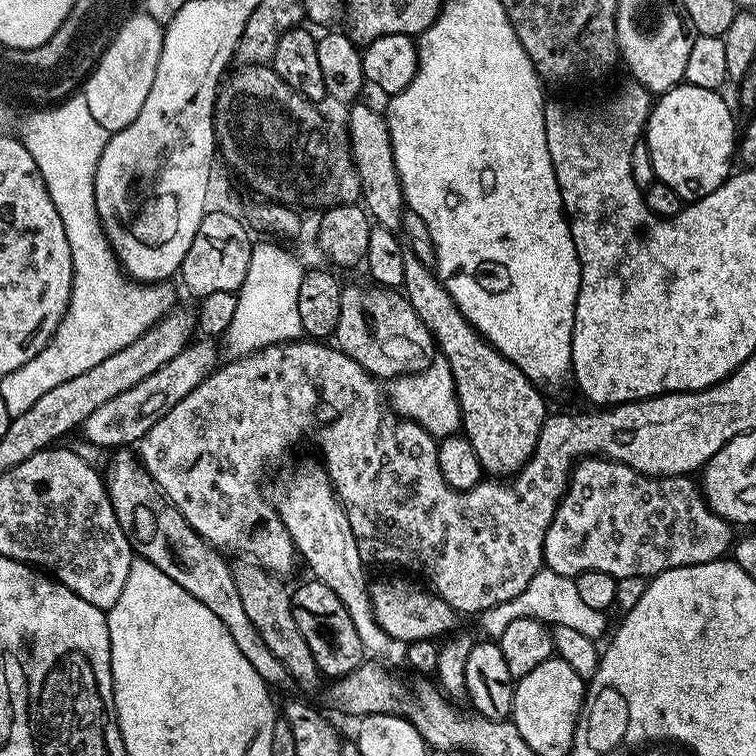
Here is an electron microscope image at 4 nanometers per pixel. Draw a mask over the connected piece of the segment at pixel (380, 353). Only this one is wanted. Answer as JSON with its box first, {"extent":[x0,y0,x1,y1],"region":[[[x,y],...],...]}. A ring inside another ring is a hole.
{"extent":[334,286,434,378],"region":[[[379,286],[367,287],[341,287],[342,310],[338,314],[338,326],[334,333],[335,343],[340,351],[346,353],[350,358],[354,358],[354,362],[361,364],[367,372],[371,372],[377,378],[407,376],[427,368],[434,360],[434,341],[431,332],[422,322],[422,318],[418,318],[418,314],[410,306],[407,296],[399,291]]]}

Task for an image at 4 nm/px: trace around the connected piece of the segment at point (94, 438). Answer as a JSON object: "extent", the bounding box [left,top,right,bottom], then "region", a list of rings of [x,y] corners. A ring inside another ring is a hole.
{"extent":[82,338,217,450],"region":[[[208,338],[198,340],[174,354],[174,358],[170,358],[166,366],[154,370],[150,378],[142,378],[138,386],[130,386],[130,390],[122,390],[118,398],[102,402],[102,406],[98,406],[98,410],[94,410],[94,414],[90,414],[90,418],[86,418],[82,426],[85,438],[100,448],[108,448],[107,450],[132,446],[139,442],[171,408],[178,406],[178,402],[182,402],[182,398],[186,398],[186,394],[190,394],[190,390],[198,387],[217,367],[216,348],[212,345],[215,343]]]}

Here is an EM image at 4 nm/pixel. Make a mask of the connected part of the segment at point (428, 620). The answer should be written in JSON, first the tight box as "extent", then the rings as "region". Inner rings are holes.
{"extent":[371,580,458,641],"region":[[[380,580],[371,585],[372,613],[393,641],[436,640],[455,633],[458,614],[441,596],[408,580]]]}

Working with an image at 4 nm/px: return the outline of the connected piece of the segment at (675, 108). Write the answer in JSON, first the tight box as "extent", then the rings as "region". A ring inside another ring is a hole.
{"extent":[646,82,738,202],"region":[[[681,82],[669,92],[663,93],[653,103],[652,112],[648,115],[646,143],[656,180],[671,186],[685,202],[701,200],[706,194],[718,190],[718,186],[722,186],[722,182],[728,179],[734,168],[732,156],[734,160],[738,148],[738,124],[736,128],[736,120],[732,117],[733,105],[728,105],[720,94],[715,88]]]}

